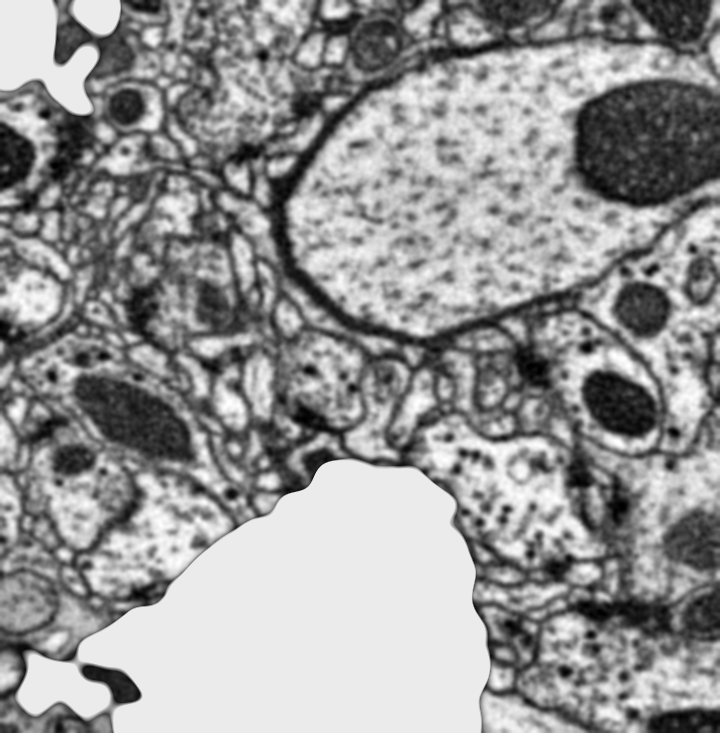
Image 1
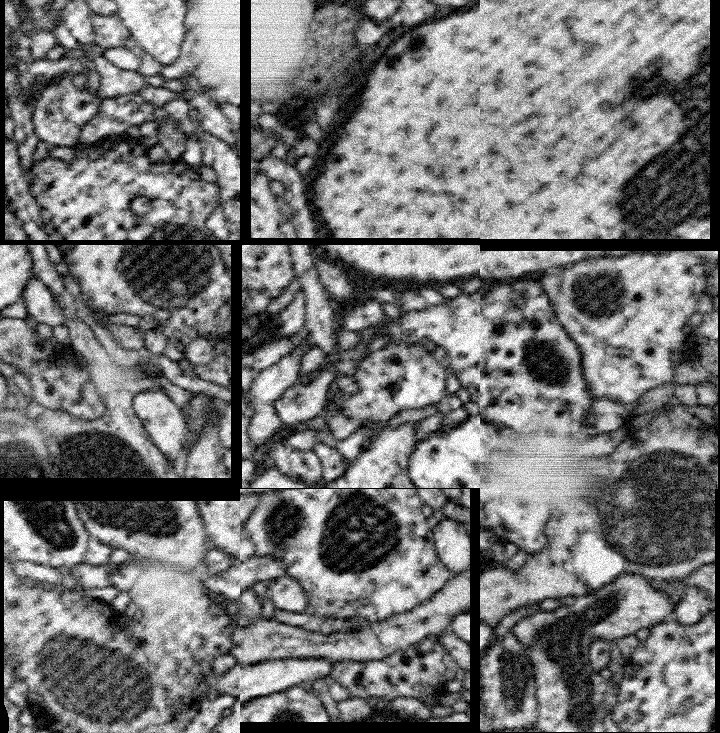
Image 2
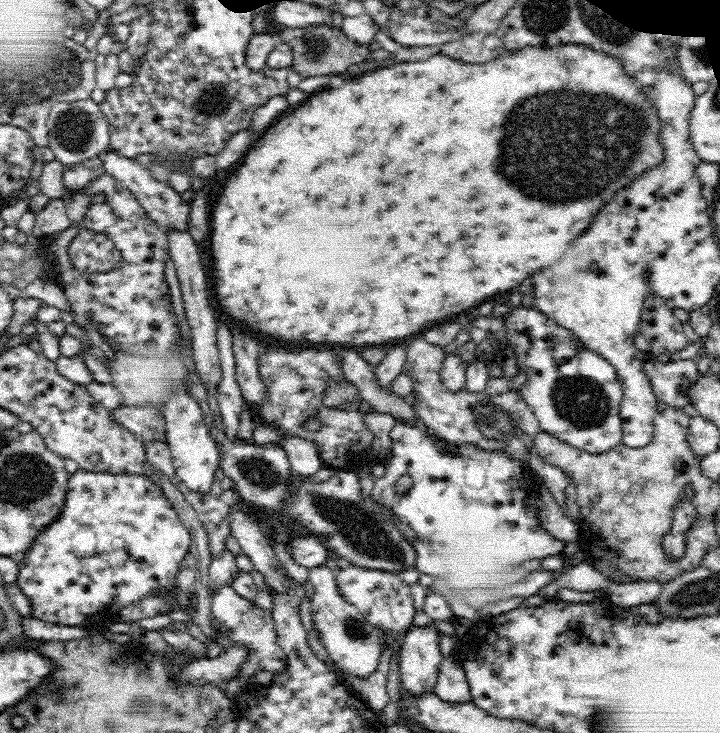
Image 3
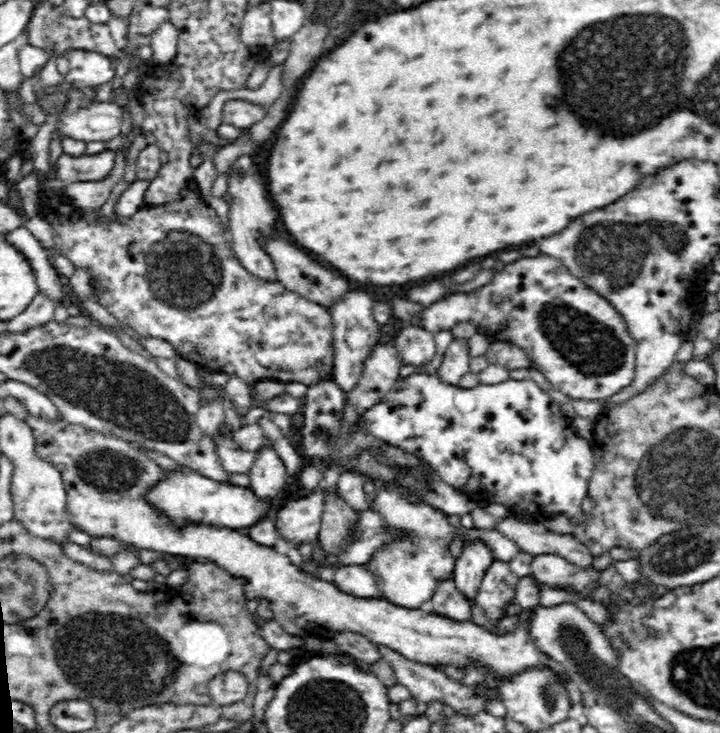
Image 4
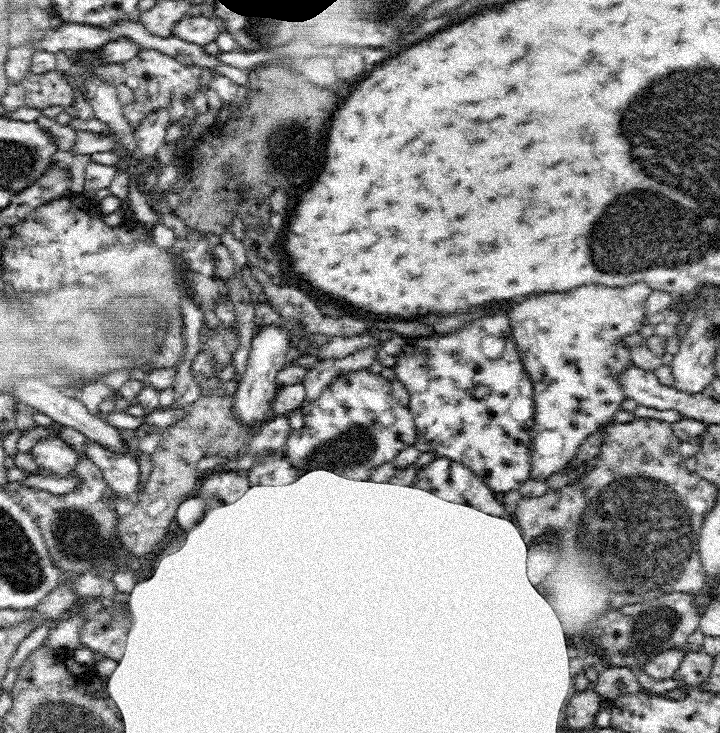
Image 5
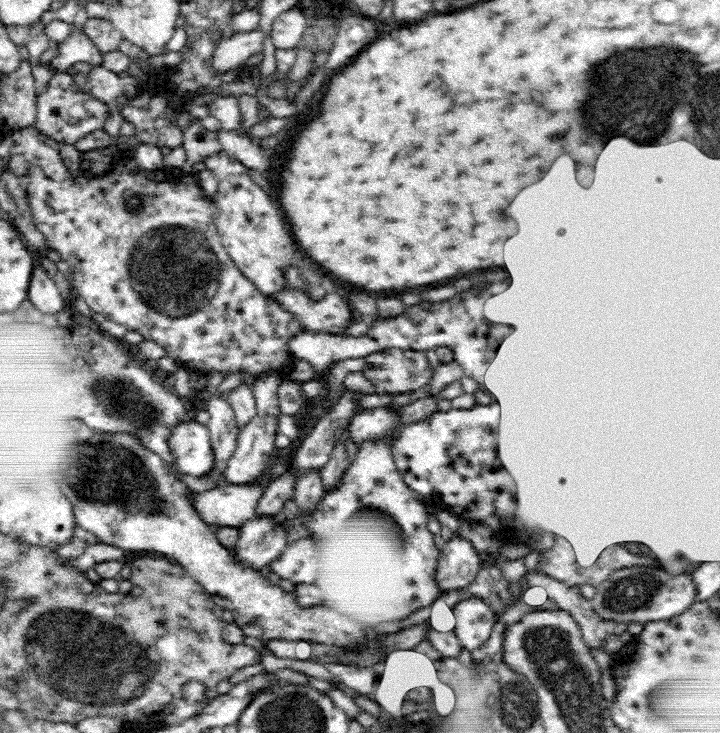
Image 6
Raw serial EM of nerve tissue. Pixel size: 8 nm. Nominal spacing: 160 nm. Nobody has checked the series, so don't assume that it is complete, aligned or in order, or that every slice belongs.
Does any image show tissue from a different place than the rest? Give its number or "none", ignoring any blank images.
none

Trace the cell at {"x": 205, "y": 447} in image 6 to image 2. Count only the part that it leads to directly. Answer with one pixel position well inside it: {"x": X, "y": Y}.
{"x": 163, "y": 421}

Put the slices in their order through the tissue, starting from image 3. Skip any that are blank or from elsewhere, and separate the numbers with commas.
3, 1, 4, 6, 2, 5

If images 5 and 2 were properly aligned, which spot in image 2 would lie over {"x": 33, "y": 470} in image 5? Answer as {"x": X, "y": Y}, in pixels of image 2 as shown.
{"x": 61, "y": 406}

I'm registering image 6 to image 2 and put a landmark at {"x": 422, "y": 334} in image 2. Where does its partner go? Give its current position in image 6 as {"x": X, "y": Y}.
{"x": 421, "y": 335}

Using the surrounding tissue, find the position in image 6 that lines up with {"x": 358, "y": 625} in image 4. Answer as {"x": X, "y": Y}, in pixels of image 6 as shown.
{"x": 326, "y": 631}

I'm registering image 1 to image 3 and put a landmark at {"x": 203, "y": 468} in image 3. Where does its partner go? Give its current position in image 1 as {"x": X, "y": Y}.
{"x": 248, "y": 452}

